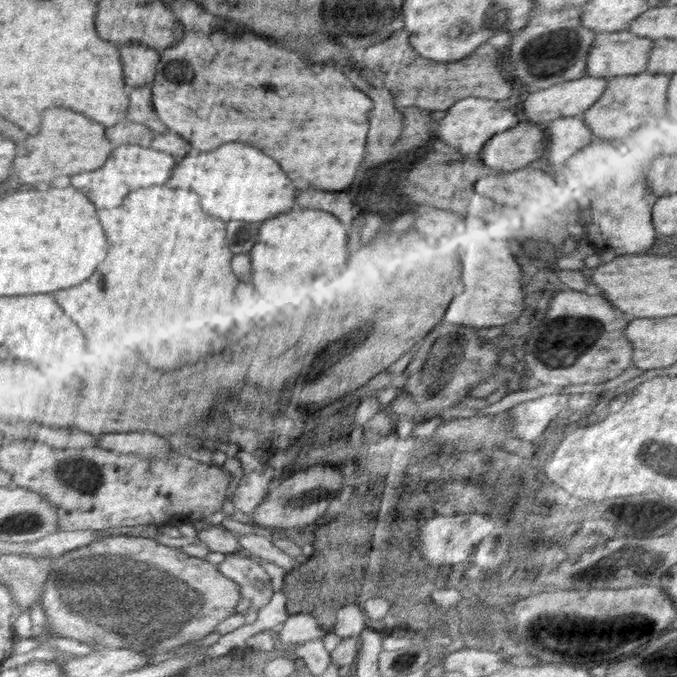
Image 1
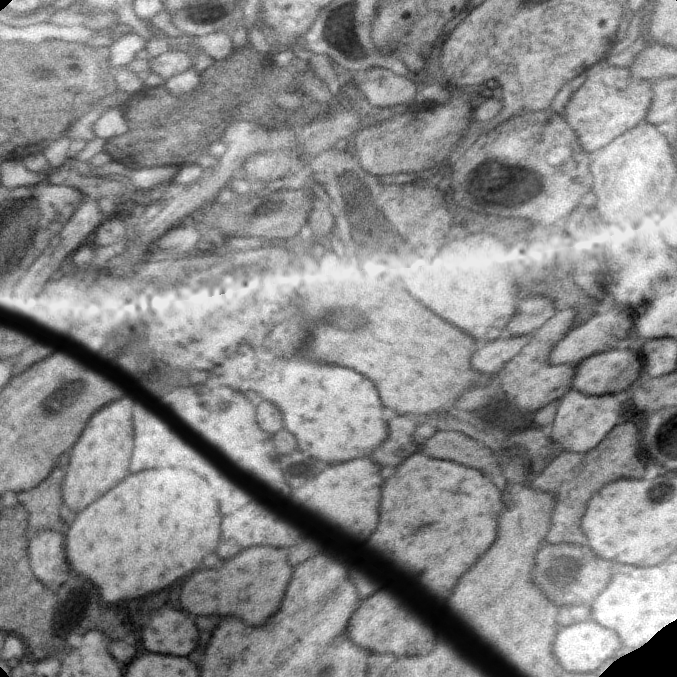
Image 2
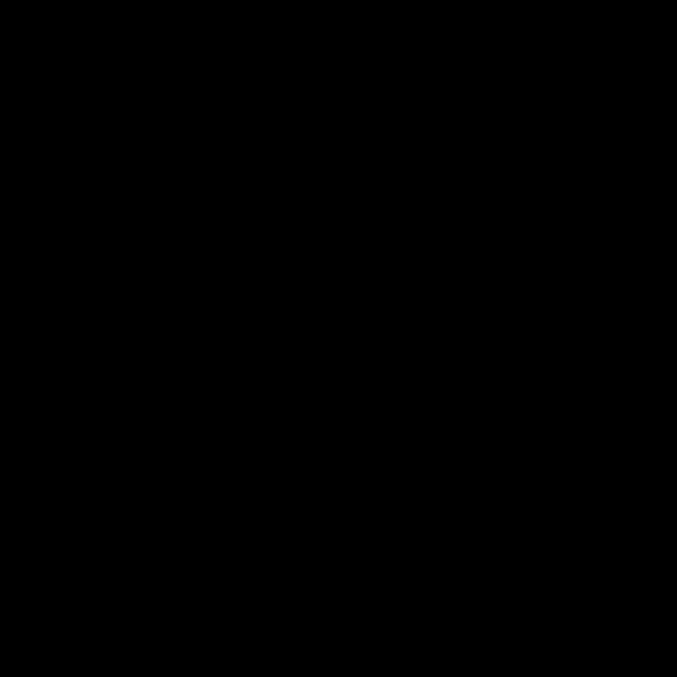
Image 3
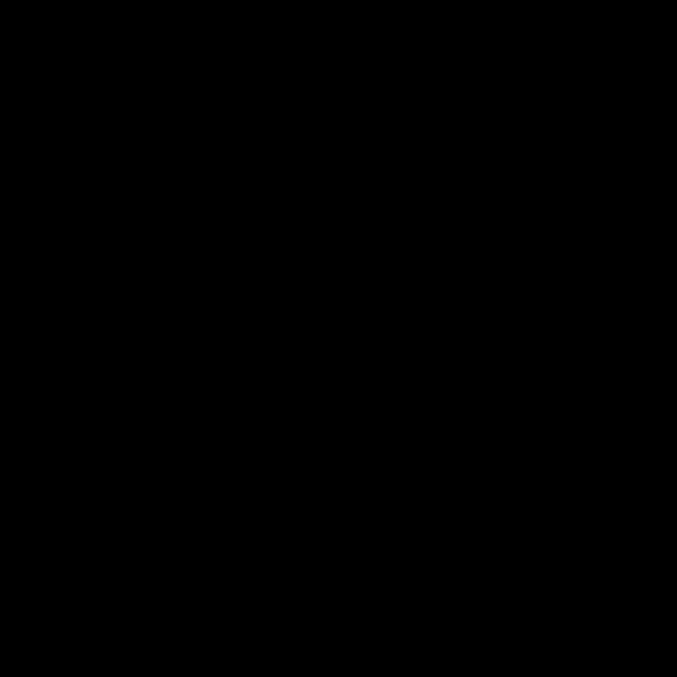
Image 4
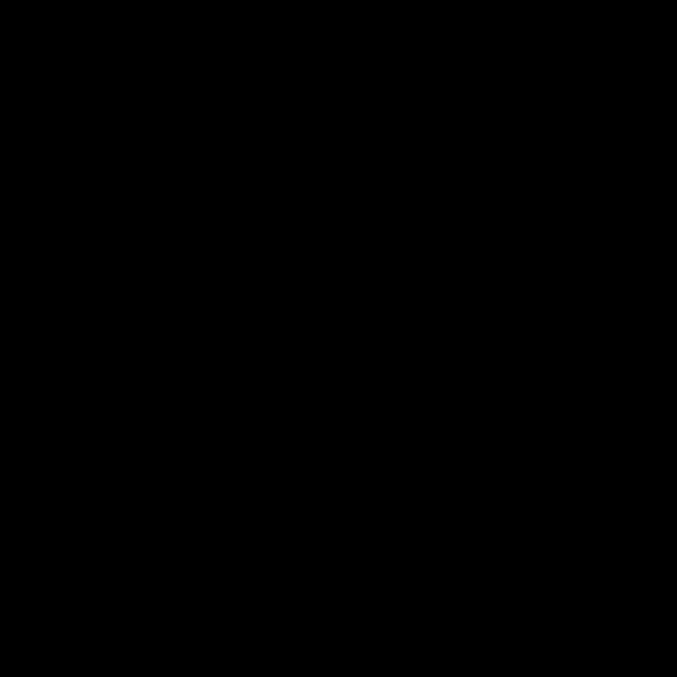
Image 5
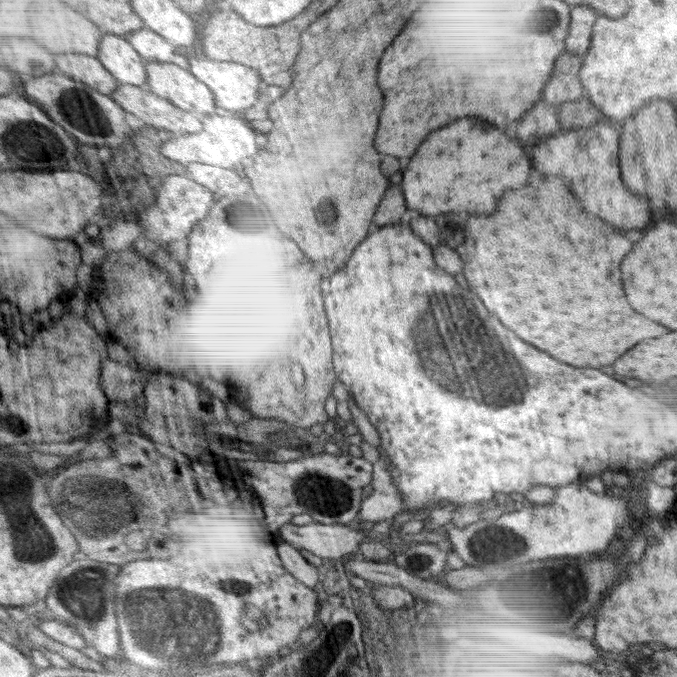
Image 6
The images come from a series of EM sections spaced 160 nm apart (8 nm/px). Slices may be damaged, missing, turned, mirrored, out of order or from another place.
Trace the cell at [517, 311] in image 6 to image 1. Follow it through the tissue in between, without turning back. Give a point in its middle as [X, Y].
[166, 297]

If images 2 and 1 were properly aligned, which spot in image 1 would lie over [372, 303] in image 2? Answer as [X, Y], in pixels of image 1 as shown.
[414, 312]

